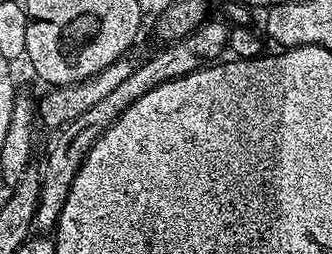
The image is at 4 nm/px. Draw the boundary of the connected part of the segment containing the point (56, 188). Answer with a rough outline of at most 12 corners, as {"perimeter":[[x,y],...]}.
{"perimeter":[[210,17],[164,45],[99,104],[50,137],[34,231],[56,227],[67,192],[117,115],[152,86],[226,53],[230,23]]}

